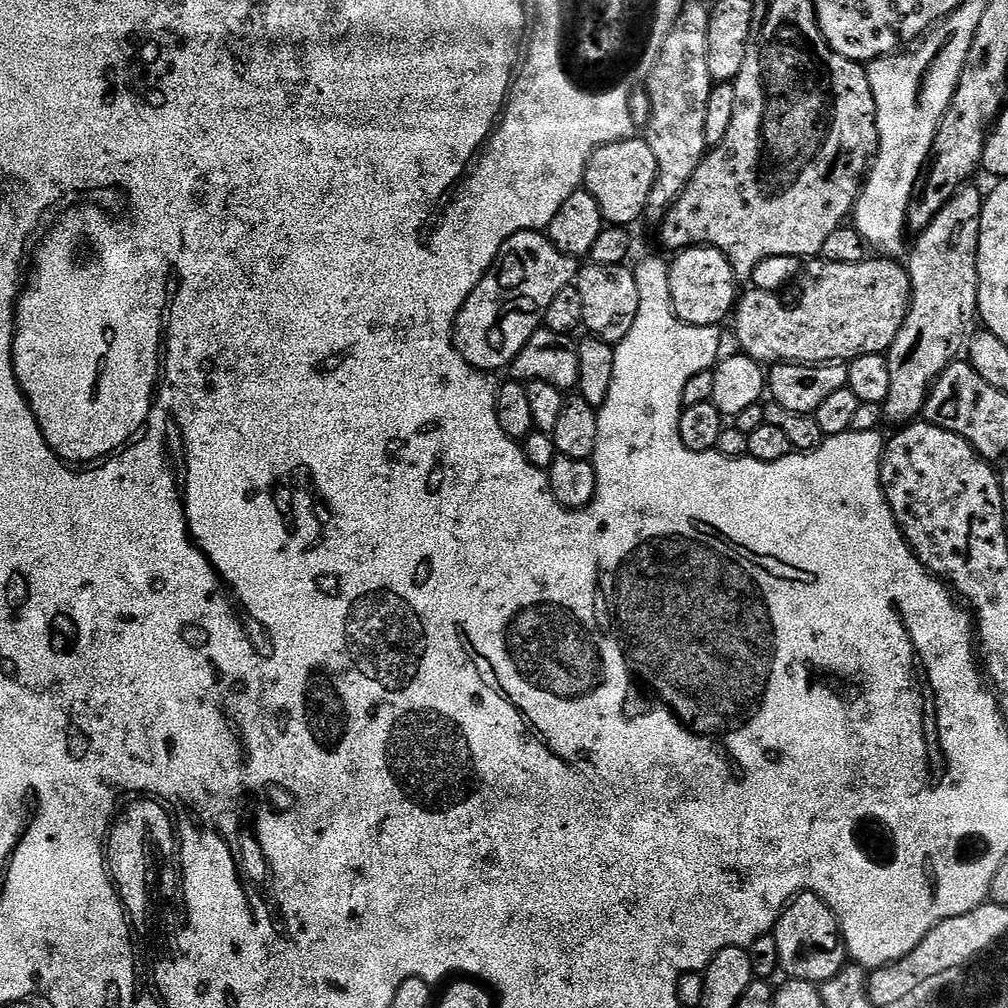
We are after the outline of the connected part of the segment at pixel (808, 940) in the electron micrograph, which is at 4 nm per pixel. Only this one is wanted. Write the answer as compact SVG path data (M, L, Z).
M801 892L785 907L780 913L780 919L776 921L774 935L779 967L785 977L794 980L805 980L819 986L834 978L834 974L838 974L838 970L842 970L849 959L836 915L830 906L826 906L826 902L822 902L822 898L812 892Z

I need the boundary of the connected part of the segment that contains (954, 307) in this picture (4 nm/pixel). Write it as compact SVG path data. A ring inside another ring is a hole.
M961 186L950 197L944 206L938 210L936 217L929 222L924 231L915 237L916 245L907 253L906 267L912 283L912 300L908 304L908 313L898 330L898 338L887 350L888 365L890 366L890 394L886 394L882 412L896 423L912 422L924 411L924 403L928 400L933 384L940 374L961 355L969 335L968 323L978 316L978 242L982 226L982 210L985 197L980 196L976 188Z

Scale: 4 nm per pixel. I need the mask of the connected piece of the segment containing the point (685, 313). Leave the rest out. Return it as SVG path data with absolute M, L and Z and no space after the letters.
M697 246L675 253L668 265L670 298L676 316L690 326L723 325L723 320L733 315L738 299L738 281L730 262L716 248Z

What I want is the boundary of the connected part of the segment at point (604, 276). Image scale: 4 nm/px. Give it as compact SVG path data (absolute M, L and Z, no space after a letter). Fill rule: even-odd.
M588 262L576 273L574 286L578 294L582 294L583 327L589 328L591 335L597 340L610 345L618 345L626 334L630 334L630 326L634 326L634 318L638 318L638 282L636 273L624 264L598 264Z

